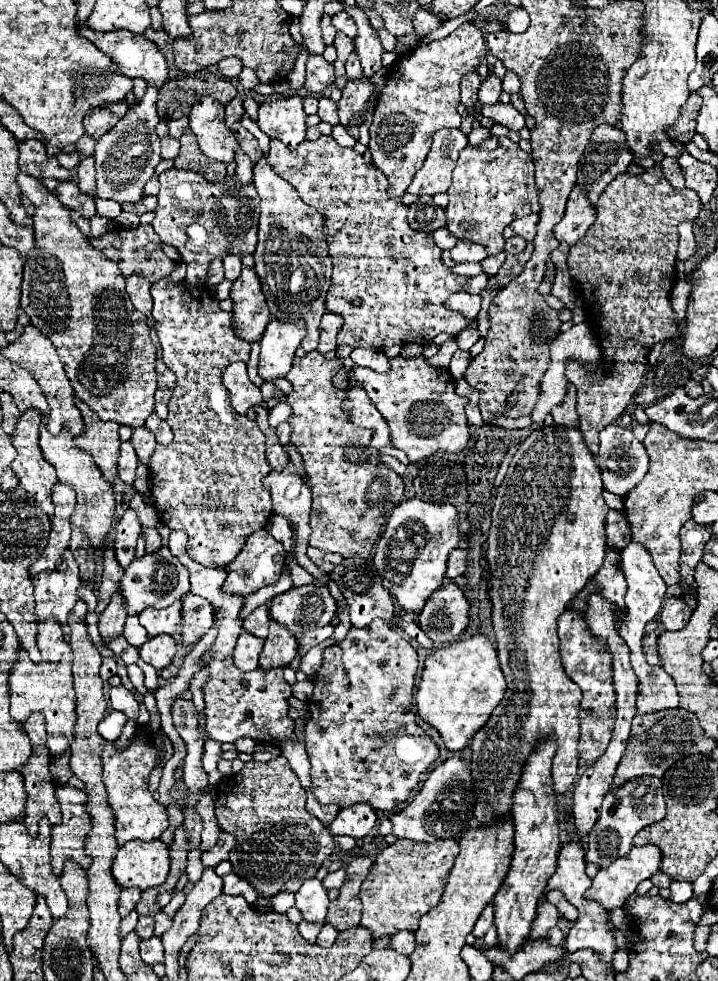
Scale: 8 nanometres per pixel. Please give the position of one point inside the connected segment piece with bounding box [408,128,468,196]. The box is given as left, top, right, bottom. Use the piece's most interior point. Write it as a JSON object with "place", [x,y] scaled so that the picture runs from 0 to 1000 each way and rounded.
{"place":[606,179]}

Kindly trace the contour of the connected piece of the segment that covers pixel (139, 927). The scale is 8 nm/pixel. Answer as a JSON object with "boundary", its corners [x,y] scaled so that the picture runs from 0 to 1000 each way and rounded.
{"boundary":[[[195,934],[195,936],[192,936],[192,942],[189,942],[189,946],[187,946],[187,950],[189,950],[195,956],[209,956],[212,950],[214,950],[214,936]]]}

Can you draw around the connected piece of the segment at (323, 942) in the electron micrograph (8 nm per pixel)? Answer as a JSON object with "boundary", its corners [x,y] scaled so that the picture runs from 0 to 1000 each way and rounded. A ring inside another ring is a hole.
{"boundary":[[[451,942],[446,952],[443,952],[443,956],[440,956],[440,962],[448,964],[448,966],[457,966],[457,964],[465,962],[468,954],[471,954],[471,948],[465,948],[460,942]]]}

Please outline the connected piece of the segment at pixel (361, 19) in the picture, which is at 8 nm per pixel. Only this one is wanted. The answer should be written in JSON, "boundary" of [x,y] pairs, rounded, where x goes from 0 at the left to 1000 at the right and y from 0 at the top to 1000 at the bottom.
{"boundary":[[[482,6],[482,12],[487,12],[487,16],[493,18],[493,22],[499,27],[499,37],[493,41],[493,47],[501,57],[501,63],[504,63],[504,73],[507,73],[507,77],[521,77],[532,69],[529,59],[532,59],[535,49],[529,47],[524,31],[515,27],[513,16],[507,14],[504,8]]]}

